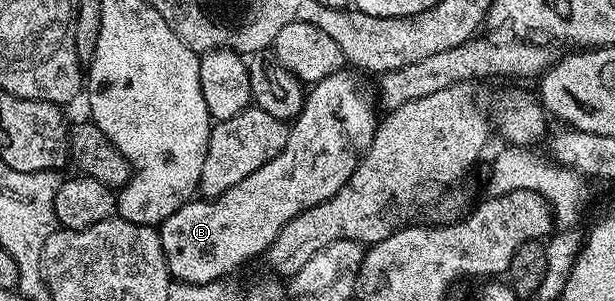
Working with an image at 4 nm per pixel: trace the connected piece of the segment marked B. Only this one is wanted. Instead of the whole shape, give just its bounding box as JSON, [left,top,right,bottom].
[158,68,377,285]

